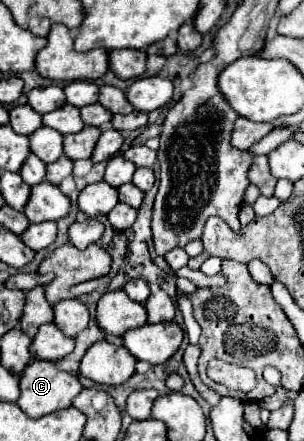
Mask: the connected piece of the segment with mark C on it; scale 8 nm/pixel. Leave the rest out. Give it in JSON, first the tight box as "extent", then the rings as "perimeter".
{"extent":[18,359,82,417],"perimeter":[[[34,359],[20,375],[18,405],[28,417],[42,417],[72,405],[72,399],[82,391],[74,373],[60,371],[50,361]]]}

